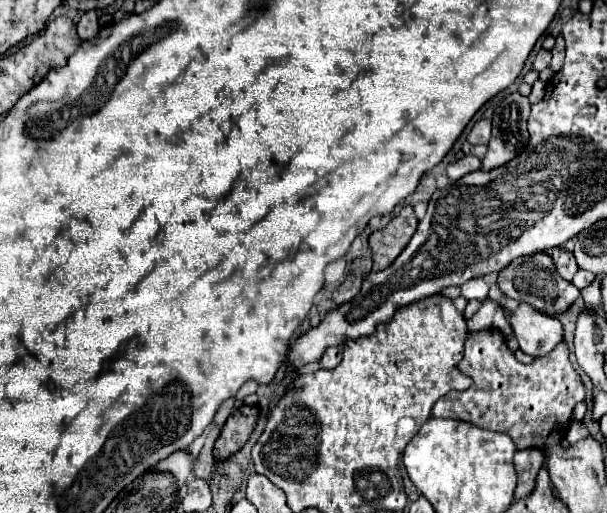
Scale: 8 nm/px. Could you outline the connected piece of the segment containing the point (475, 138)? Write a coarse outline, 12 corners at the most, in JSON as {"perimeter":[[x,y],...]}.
{"perimeter":[[478,119],[468,133],[468,143],[486,145],[490,121]]}

